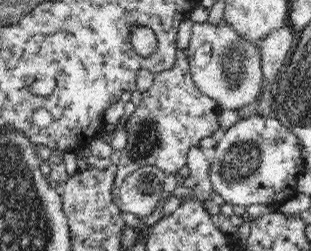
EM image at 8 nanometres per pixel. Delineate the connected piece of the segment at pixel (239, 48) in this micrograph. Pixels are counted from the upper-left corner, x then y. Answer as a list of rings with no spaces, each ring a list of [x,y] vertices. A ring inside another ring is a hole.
[[[225,20],[218,25],[195,22],[192,27],[189,66],[196,87],[216,100],[220,109],[239,110],[252,106],[261,93],[263,78],[259,43],[238,42],[237,31],[233,31]]]

